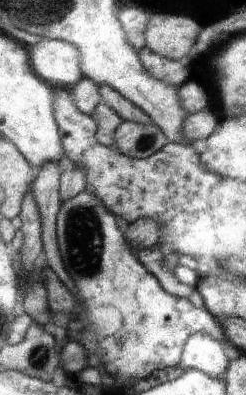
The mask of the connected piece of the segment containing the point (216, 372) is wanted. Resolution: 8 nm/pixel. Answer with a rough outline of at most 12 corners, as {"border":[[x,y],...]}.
{"border":[[195,333],[179,366],[223,379],[230,360],[218,340]]}

